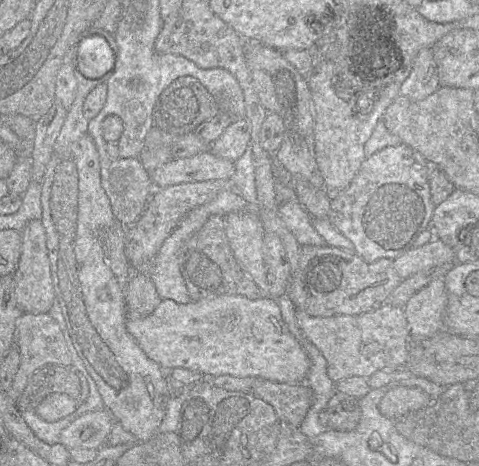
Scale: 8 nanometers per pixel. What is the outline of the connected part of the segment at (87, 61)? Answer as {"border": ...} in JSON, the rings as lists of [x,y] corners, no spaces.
{"border":[[[91,35],[83,37],[77,47],[77,67],[80,72],[92,79],[112,73],[116,62],[116,52],[105,37]]]}

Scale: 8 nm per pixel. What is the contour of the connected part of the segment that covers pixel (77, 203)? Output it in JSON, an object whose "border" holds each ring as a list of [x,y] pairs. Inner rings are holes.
{"border":[[[87,133],[65,148],[53,152],[42,181],[41,206],[41,222],[46,232],[54,293],[61,305],[74,347],[114,420],[133,434],[138,442],[148,441],[158,433],[167,402],[172,396],[168,373],[145,354],[126,328],[126,293],[112,272],[99,241],[99,230],[119,220],[114,216],[110,199],[101,185],[99,153]]]}

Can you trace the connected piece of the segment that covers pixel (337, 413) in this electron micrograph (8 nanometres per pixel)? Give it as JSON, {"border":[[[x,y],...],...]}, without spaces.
{"border":[[[335,391],[328,402],[326,412],[332,429],[343,432],[352,431],[361,418],[360,401],[354,396]]]}

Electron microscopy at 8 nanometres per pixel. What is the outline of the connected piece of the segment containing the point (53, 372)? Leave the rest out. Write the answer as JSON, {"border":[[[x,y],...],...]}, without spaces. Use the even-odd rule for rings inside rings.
{"border":[[[45,365],[30,377],[17,401],[17,407],[20,411],[35,410],[40,402],[51,393],[63,393],[78,399],[80,390],[80,380],[73,366]]]}

